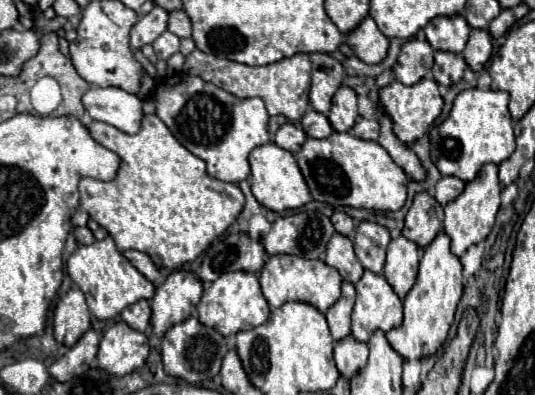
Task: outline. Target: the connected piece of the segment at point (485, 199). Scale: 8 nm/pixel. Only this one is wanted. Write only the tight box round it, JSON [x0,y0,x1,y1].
[444,162,502,256]

